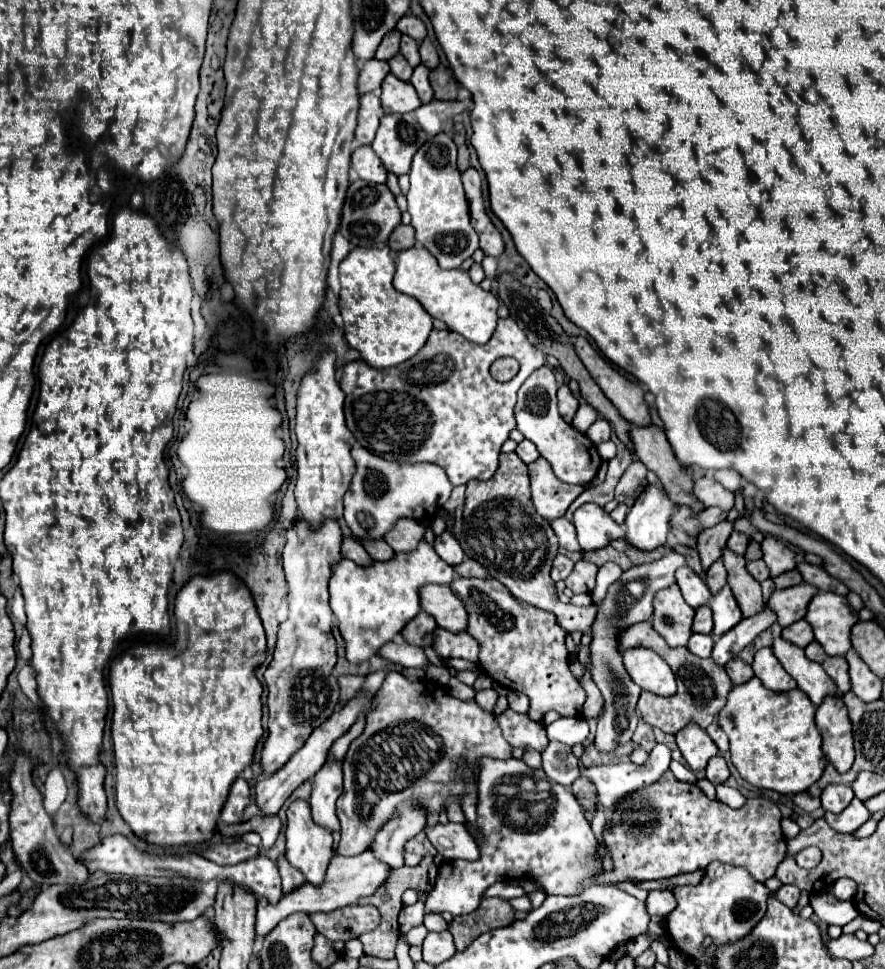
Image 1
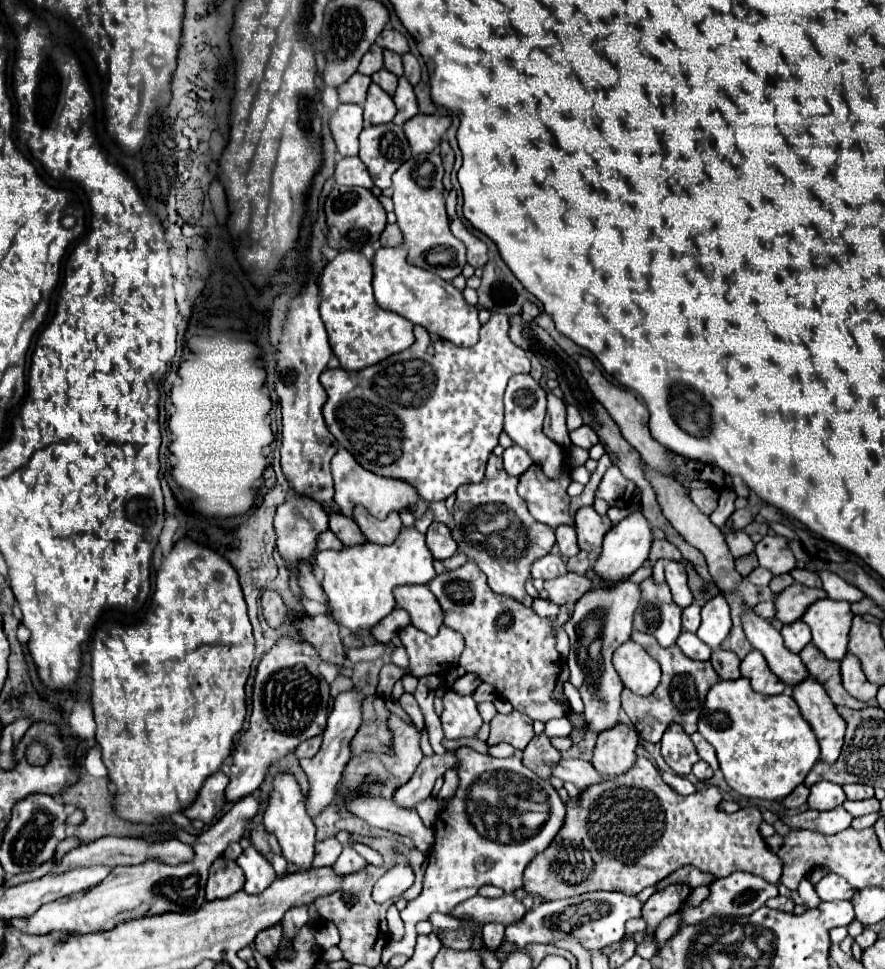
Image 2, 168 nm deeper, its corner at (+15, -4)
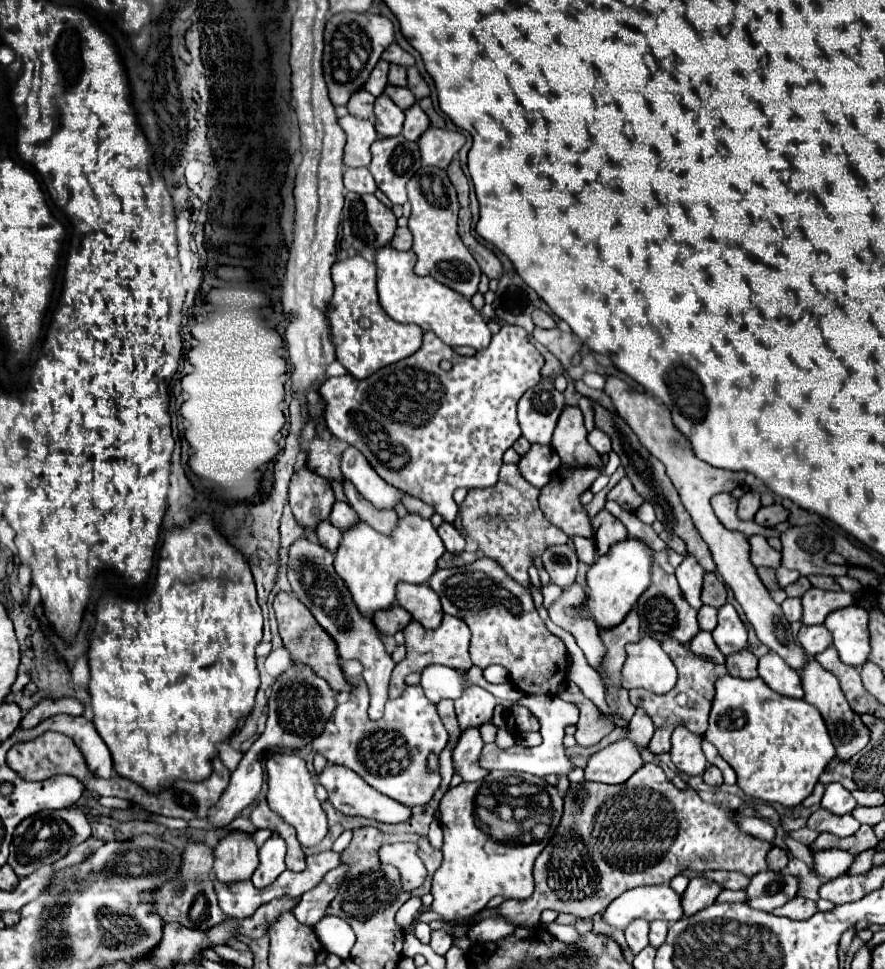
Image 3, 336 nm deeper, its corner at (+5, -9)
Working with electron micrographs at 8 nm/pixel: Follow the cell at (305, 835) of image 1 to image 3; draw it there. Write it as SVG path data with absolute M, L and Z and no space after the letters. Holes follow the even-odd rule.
M272 755L266 763L266 775L268 775L270 809L282 815L282 819L296 829L300 845L304 847L318 845L328 833L328 823L326 823L326 813L322 811L320 801L316 799L316 783L306 767L306 761L296 755Z

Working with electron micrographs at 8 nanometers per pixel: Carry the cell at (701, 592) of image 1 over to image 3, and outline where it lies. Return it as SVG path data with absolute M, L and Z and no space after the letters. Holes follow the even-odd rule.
M688 555L678 567L676 567L676 579L680 583L680 589L684 593L684 599L694 607L700 609L702 601L700 601L700 591L702 591L702 577L704 577L704 569L698 563L698 559L694 559L694 555Z

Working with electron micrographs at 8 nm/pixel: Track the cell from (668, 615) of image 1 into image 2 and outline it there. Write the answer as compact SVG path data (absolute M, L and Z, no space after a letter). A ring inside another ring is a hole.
M652 578L640 584L642 598L634 614L634 628L652 634L660 646L672 646L680 636L682 608L674 604L668 584L654 584Z

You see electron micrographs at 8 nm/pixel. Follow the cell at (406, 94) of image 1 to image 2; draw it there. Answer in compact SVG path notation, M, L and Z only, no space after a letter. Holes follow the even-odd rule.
M370 84L368 88L368 98L364 104L364 122L366 124L384 124L392 122L396 116L396 106L390 94L380 90L380 86Z

